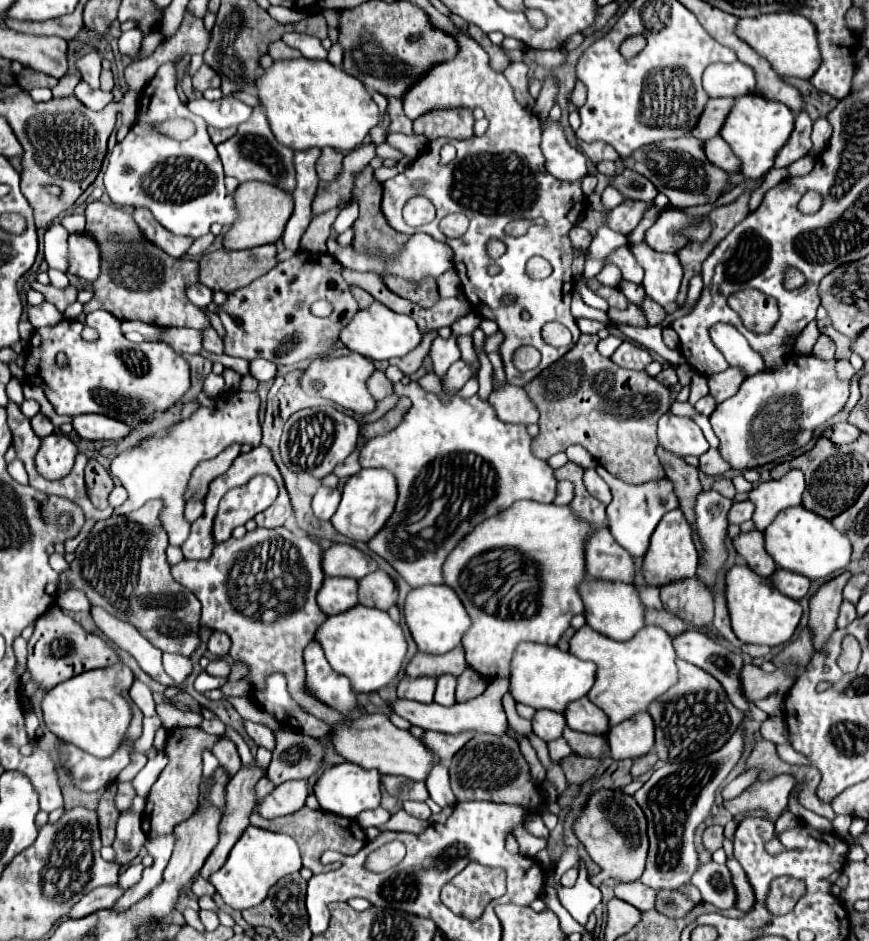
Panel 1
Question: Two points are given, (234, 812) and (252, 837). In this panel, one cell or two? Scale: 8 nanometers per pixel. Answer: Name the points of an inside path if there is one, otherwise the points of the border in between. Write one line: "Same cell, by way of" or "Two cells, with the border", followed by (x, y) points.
Two cells, with the border (208, 879), (210, 875), (220, 870), (221, 866), (225, 864), (233, 846), (235, 846), (237, 840), (241, 838), (243, 832), (250, 825)

